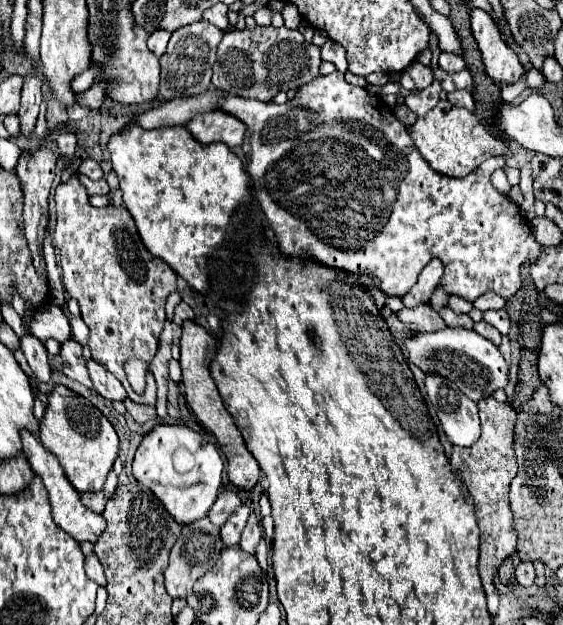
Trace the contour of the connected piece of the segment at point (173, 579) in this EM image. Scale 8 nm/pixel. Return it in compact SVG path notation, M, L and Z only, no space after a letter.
M208 517L184 525L178 541L174 543L174 547L170 551L170 565L164 573L168 595L172 599L186 599L192 593L192 585L196 583L196 579L202 577L218 561L220 551L222 551L220 529L216 525L212 525Z

